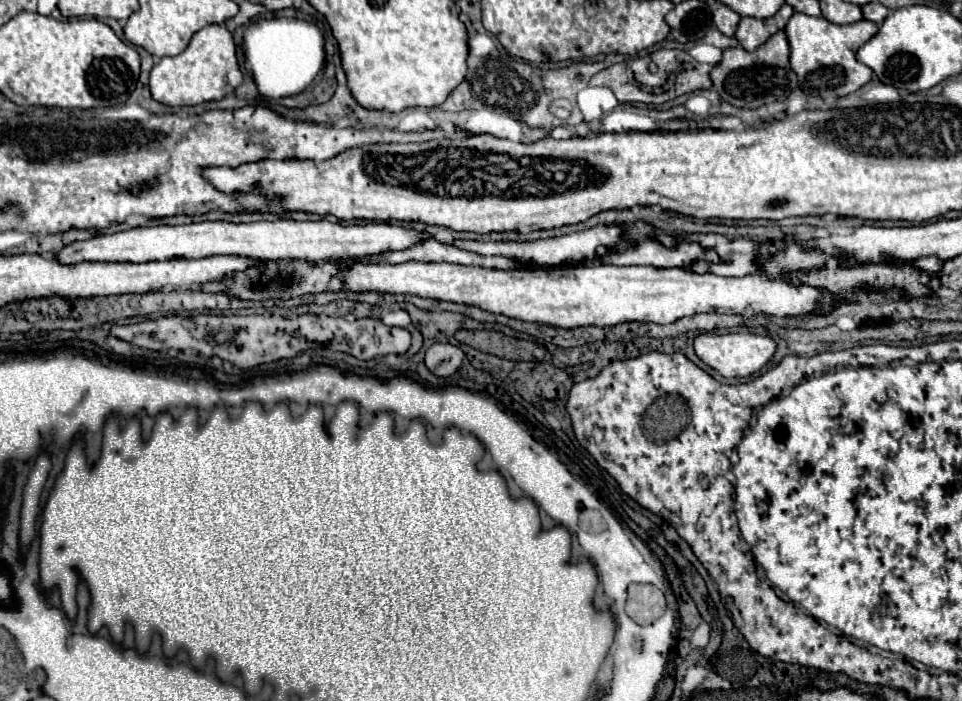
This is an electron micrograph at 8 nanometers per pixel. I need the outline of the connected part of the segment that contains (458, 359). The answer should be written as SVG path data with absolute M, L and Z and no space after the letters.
M437 342L433 344L425 354L425 366L435 376L451 376L463 362L465 354L459 346L453 346L449 342Z

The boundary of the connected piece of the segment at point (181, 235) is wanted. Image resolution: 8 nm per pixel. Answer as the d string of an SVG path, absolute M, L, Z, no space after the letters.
M273 220L273 222L199 222L183 226L147 226L131 228L115 234L99 234L85 242L73 242L65 246L57 260L61 264L75 262L151 262L171 258L209 258L209 256L243 256L253 260L281 260L281 258L305 258L311 262L367 258L381 252L405 250L417 244L417 240L429 240L429 232L401 228L395 224L333 224L329 220L317 222L295 222L295 220Z

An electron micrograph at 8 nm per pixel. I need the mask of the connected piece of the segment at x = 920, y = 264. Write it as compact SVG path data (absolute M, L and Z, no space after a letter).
M919 258L919 260L915 260L915 262L911 262L913 266L917 266L917 268L921 268L921 270L925 270L929 276L935 276L935 274L939 274L939 270L941 270L941 266L943 266L943 262L941 260L937 260L937 258Z

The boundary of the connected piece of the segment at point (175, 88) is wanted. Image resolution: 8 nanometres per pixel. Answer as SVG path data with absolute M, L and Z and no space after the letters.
M211 24L195 32L189 46L173 58L161 58L151 70L149 88L151 96L165 106L195 106L201 102L221 100L235 92L243 76L237 62L237 46L225 26Z

